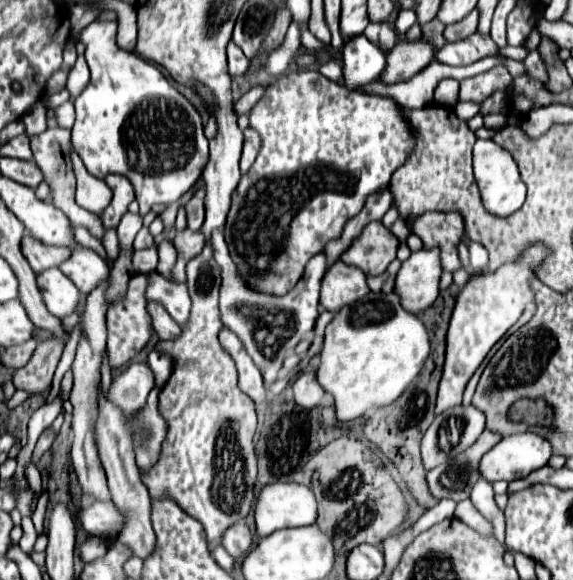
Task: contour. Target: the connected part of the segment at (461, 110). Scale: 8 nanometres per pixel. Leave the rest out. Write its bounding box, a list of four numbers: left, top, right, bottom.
[454,103,480,121]

